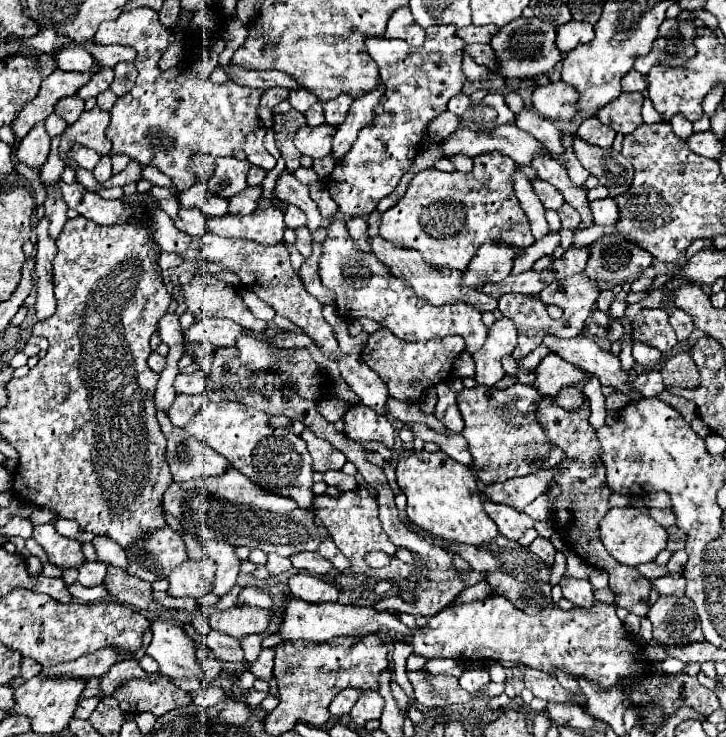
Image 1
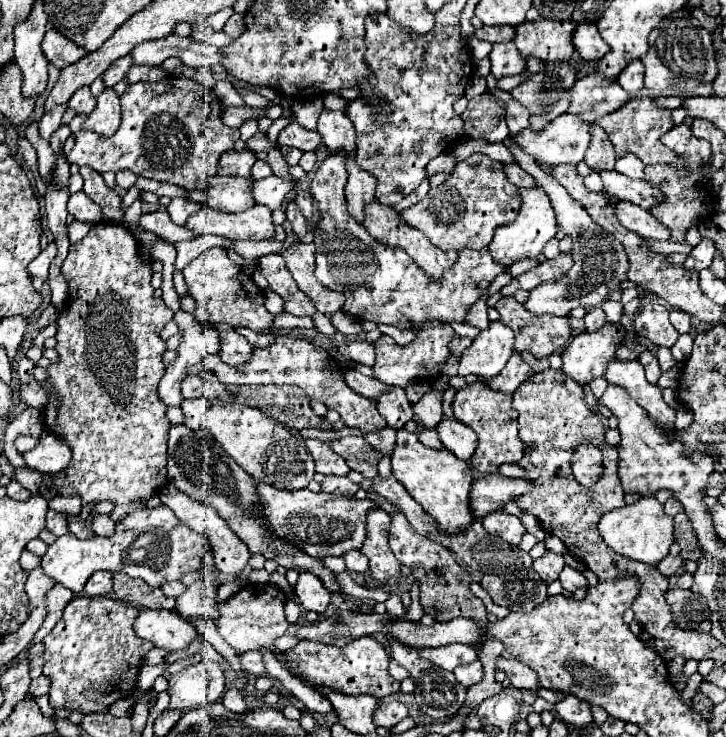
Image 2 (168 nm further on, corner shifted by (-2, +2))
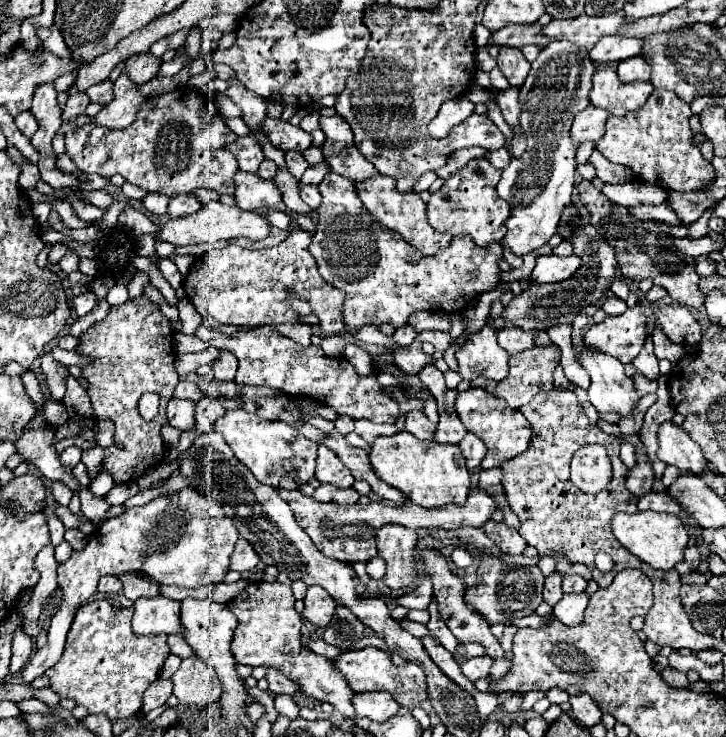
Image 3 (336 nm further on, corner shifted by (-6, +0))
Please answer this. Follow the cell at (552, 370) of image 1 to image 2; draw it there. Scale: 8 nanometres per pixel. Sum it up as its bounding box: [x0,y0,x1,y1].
[562,324,624,384]

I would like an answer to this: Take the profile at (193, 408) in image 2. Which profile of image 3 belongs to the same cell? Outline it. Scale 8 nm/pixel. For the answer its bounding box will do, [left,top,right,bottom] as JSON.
[196,398,224,434]

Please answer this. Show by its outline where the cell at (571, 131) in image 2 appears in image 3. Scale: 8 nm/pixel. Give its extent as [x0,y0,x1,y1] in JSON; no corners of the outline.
[572,106,608,144]

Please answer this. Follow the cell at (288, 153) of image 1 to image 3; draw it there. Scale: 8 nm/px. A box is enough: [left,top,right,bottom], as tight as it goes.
[286,152,308,180]

